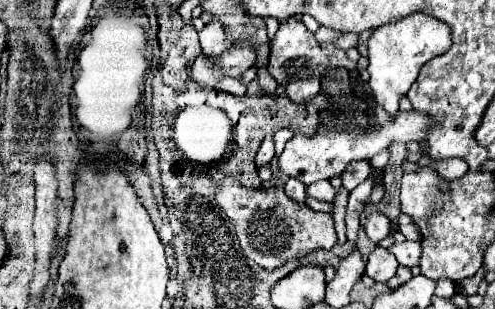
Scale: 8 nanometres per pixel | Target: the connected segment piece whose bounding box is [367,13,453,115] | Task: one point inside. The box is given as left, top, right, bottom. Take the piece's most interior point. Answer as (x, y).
(397, 51)

